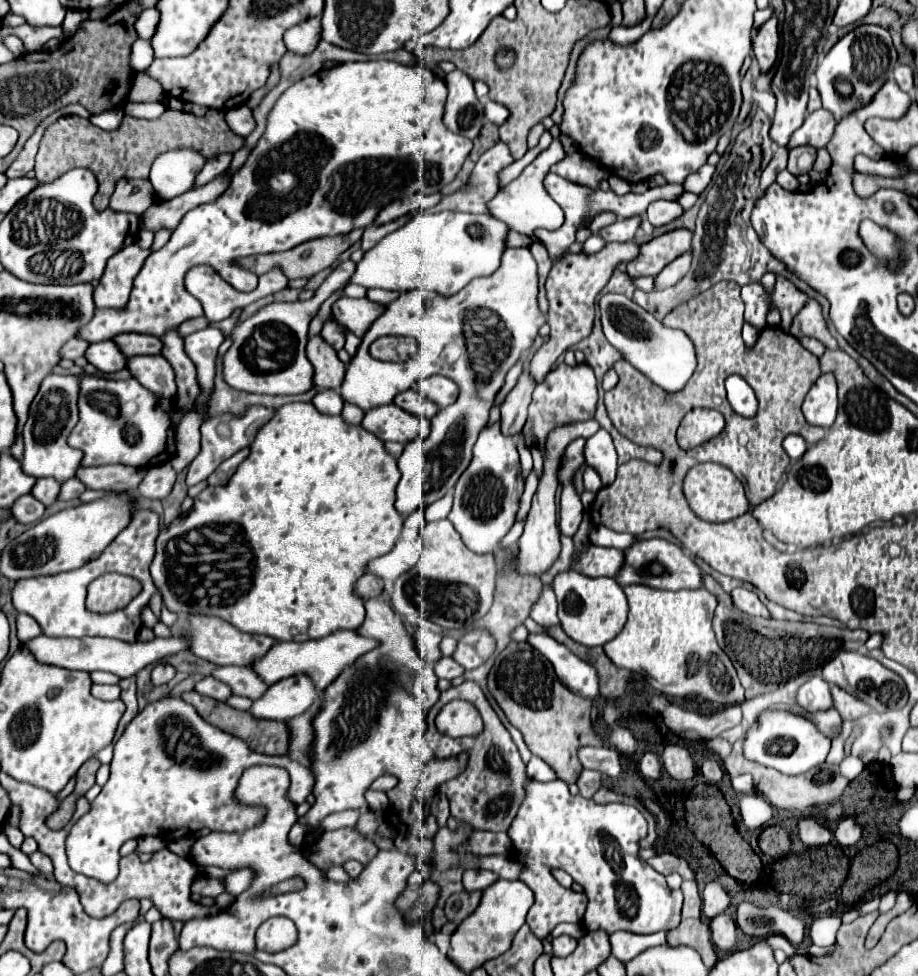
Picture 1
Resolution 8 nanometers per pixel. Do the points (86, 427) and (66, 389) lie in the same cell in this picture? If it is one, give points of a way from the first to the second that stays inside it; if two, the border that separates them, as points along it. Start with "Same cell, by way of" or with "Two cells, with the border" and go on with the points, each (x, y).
Two cells, with the border (80, 378), (80, 392), (77, 400), (79, 421), (67, 438), (67, 444), (71, 448), (83, 452), (80, 466)

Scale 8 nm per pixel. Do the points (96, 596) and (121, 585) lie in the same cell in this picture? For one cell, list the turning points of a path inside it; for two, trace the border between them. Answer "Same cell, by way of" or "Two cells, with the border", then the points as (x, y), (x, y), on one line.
Same cell, by way of (112, 601)

